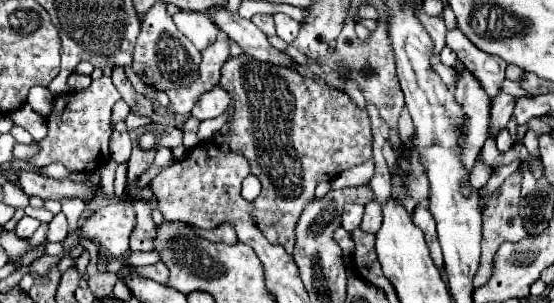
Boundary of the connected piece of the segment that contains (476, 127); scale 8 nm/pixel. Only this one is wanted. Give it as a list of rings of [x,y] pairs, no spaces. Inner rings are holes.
[[[461,66],[461,80],[455,86],[455,100],[457,104],[463,108],[467,124],[465,124],[465,134],[463,136],[463,144],[461,144],[461,164],[467,170],[467,174],[471,174],[477,156],[485,144],[485,140],[489,138],[489,98],[485,98],[485,94],[481,94],[481,86],[477,86],[477,78],[473,78],[473,74],[469,74],[469,70],[465,70],[465,66]]]

